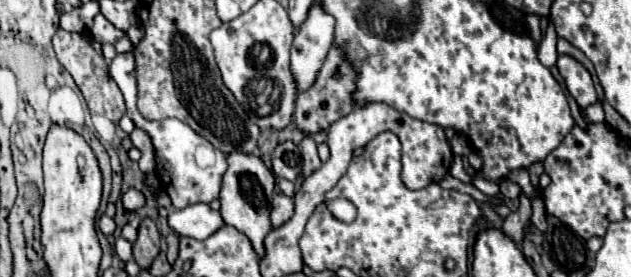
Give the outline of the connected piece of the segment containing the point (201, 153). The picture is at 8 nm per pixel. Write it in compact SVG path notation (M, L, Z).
M131 52L117 54L113 62L109 64L111 78L123 92L125 104L127 104L127 116L133 120L133 124L141 130L145 130L155 146L155 172L159 180L163 182L173 208L181 210L185 206L205 202L211 204L215 198L219 198L221 190L221 178L227 170L225 154L217 150L209 140L199 136L189 124L177 120L177 118L165 118L165 120L147 120L137 108L137 82L135 82L135 58Z

